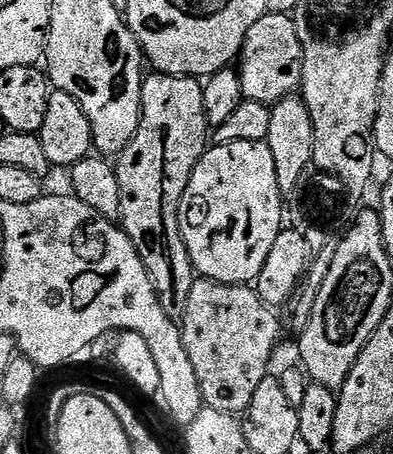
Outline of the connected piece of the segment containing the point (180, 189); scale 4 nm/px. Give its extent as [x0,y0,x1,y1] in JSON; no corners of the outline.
[115,72,211,322]

